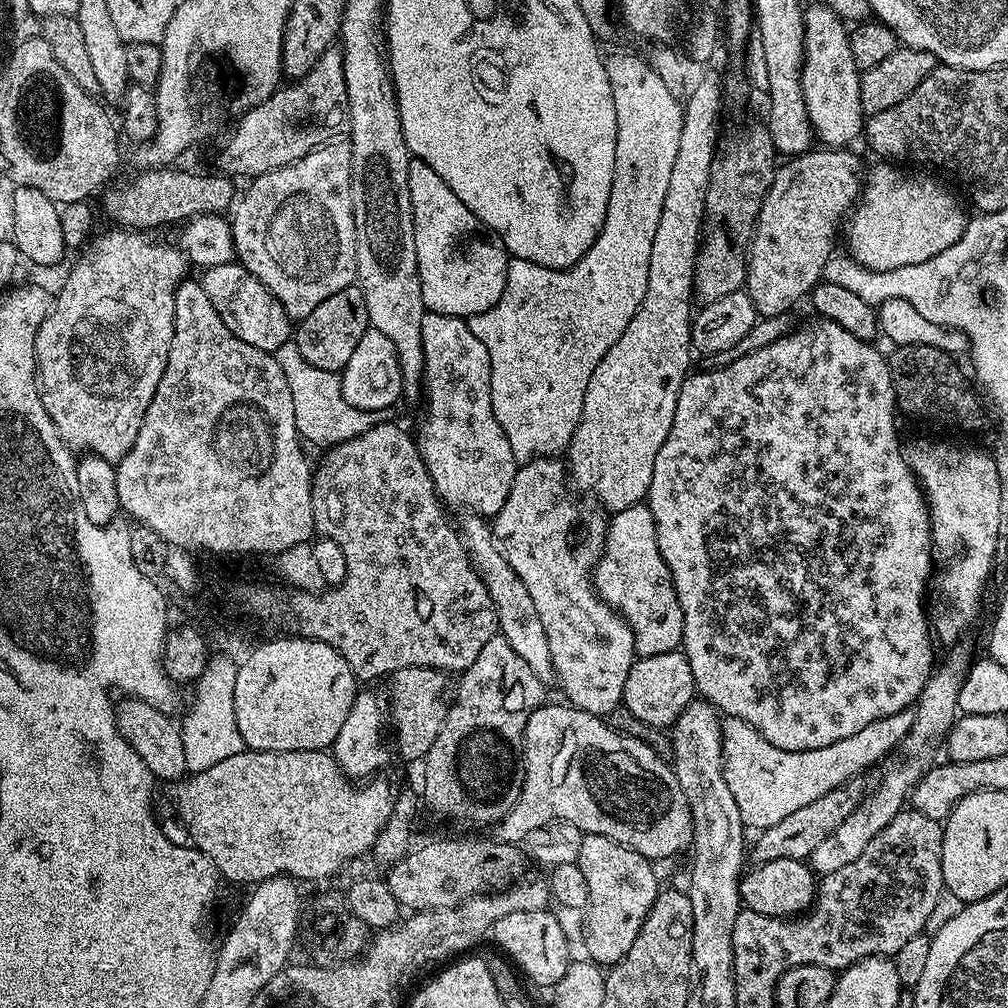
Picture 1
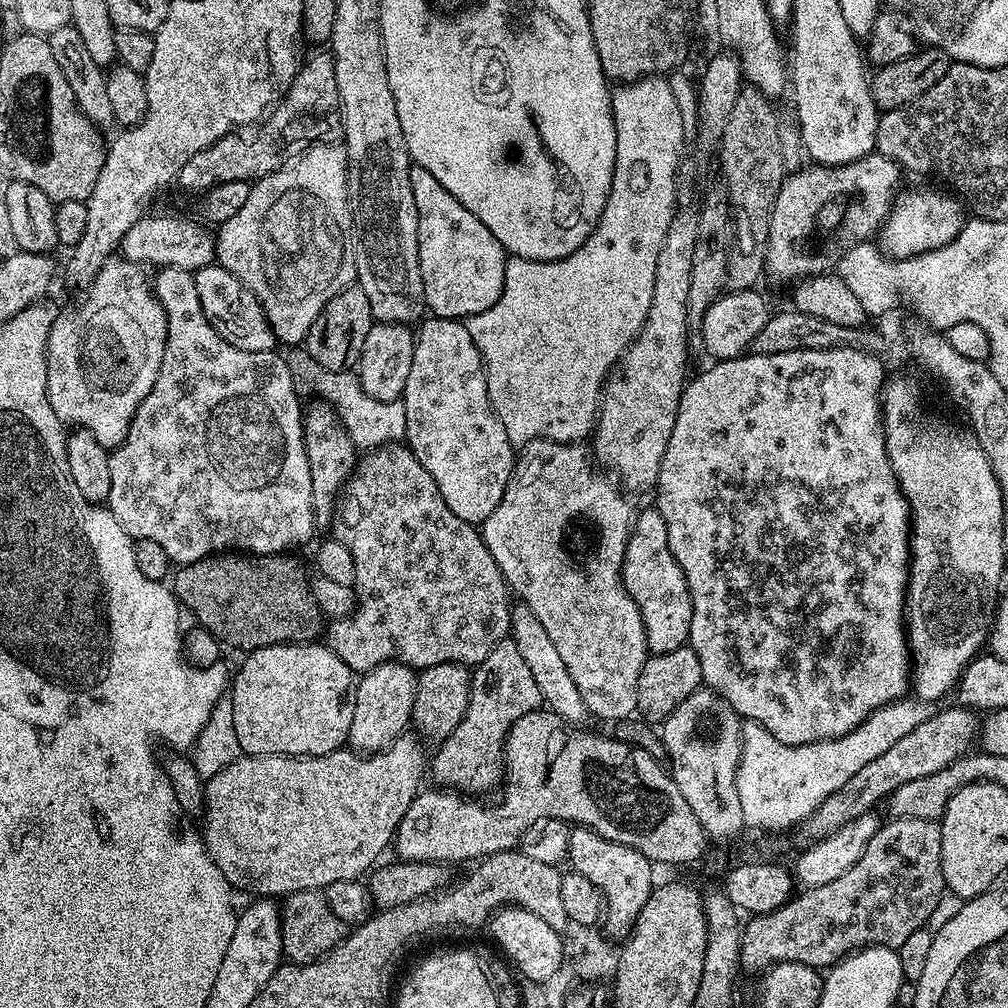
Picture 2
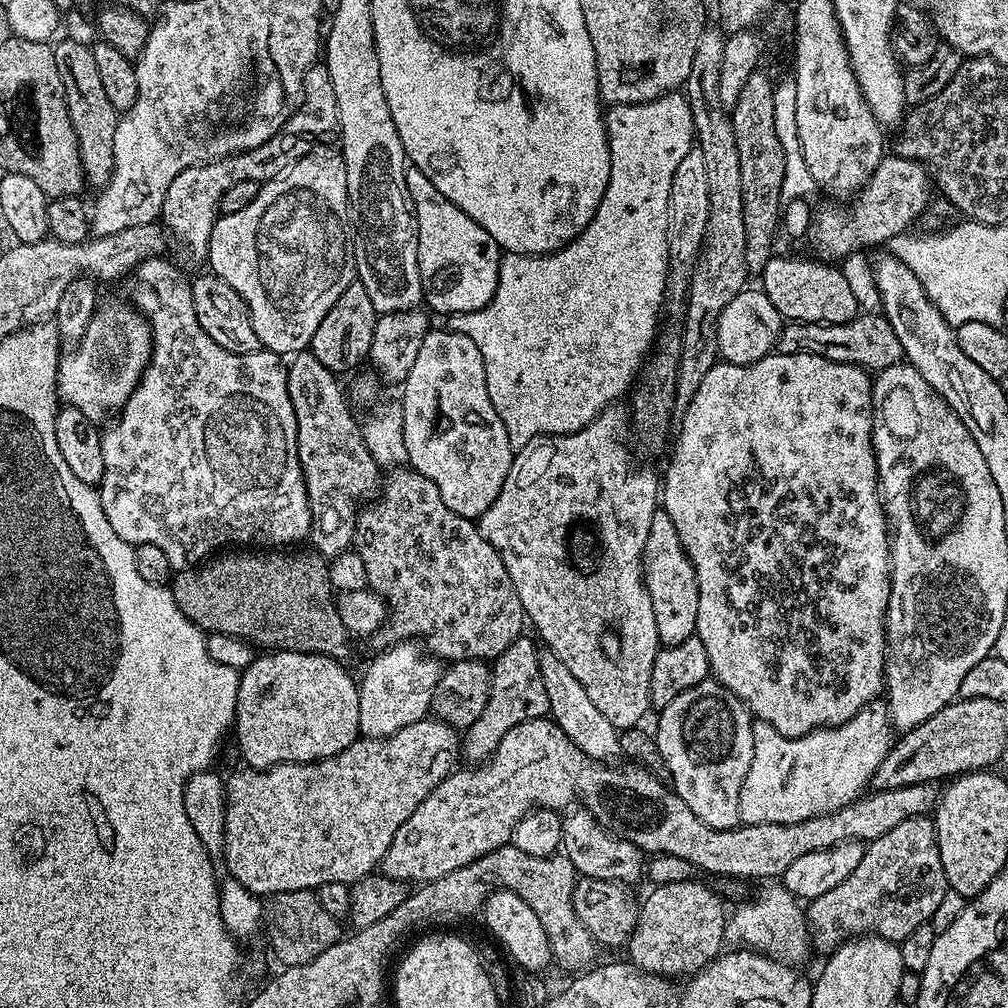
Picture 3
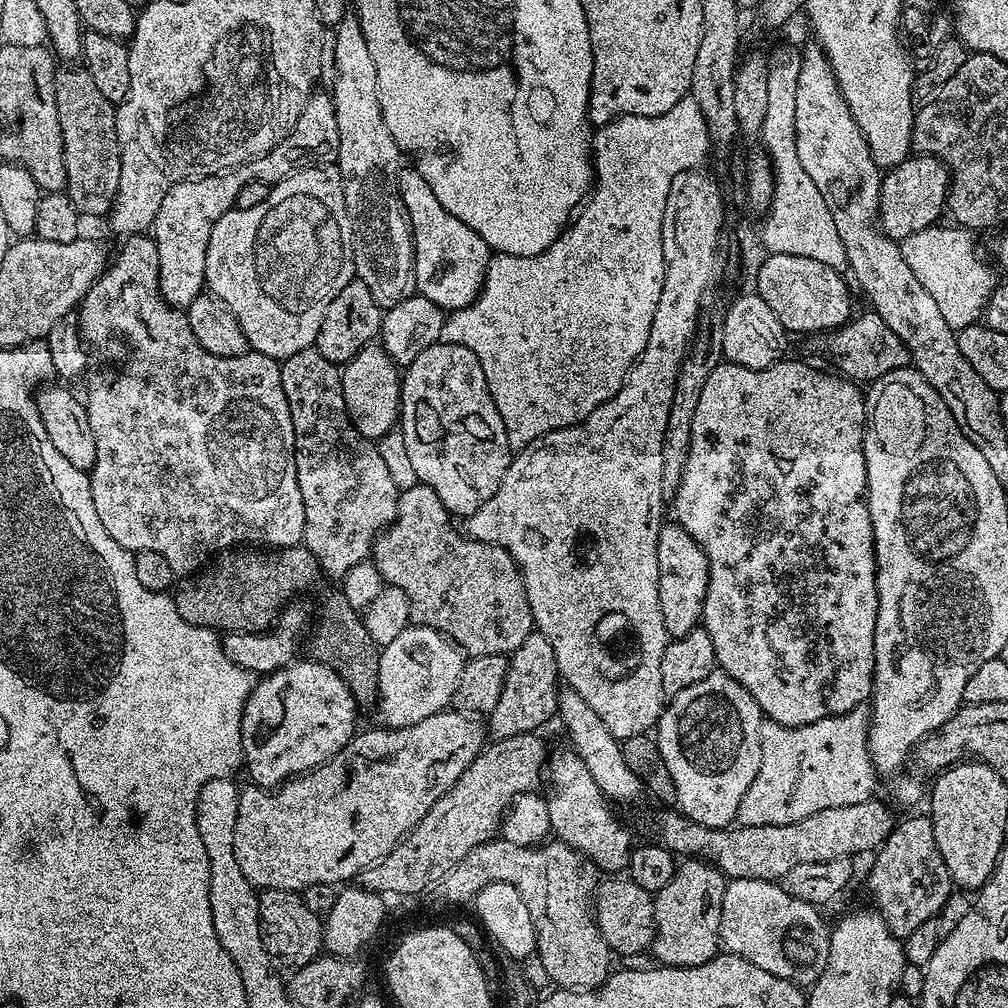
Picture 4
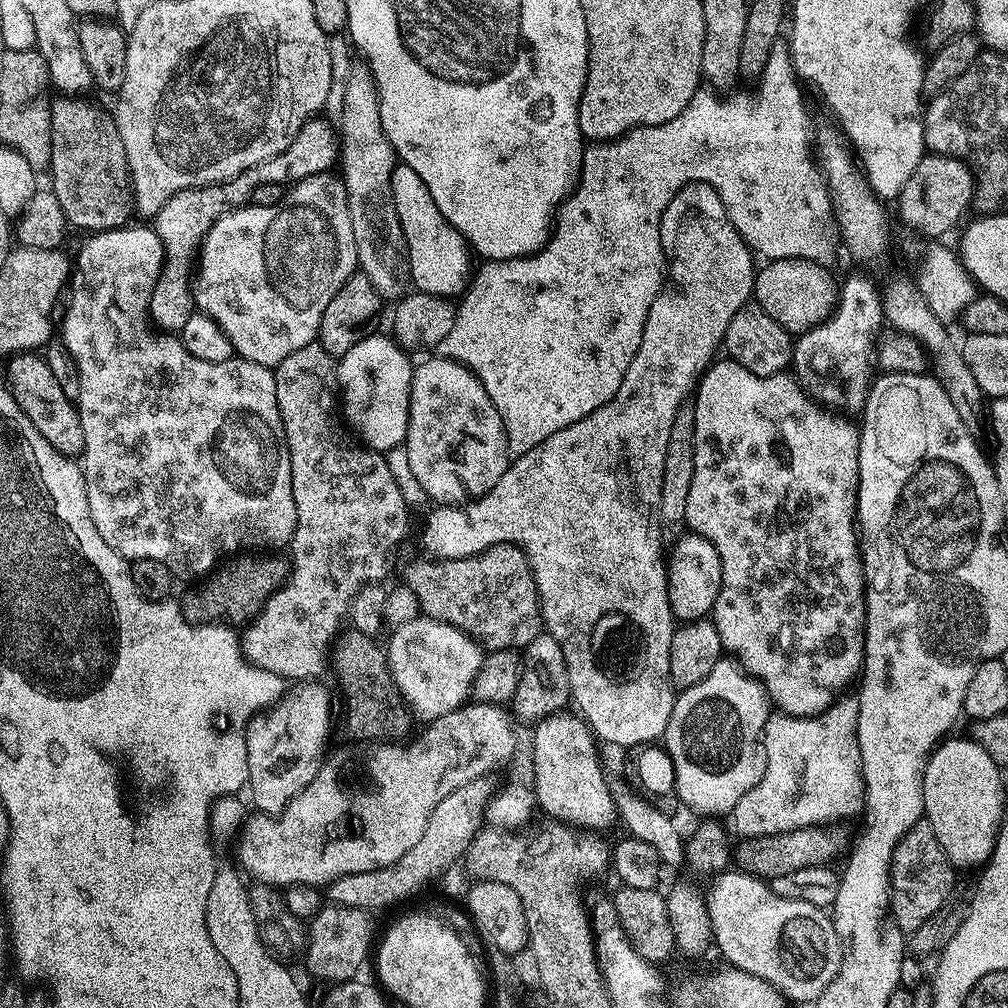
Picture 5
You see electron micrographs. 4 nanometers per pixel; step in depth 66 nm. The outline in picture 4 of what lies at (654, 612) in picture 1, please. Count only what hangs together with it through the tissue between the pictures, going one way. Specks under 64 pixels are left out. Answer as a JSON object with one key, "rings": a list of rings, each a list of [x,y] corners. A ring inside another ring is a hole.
{"rings":[[[661,523],[658,534],[658,602],[662,602],[662,622],[666,622],[669,637],[684,636],[701,623],[709,582],[710,570],[702,546],[698,546],[680,524]]]}

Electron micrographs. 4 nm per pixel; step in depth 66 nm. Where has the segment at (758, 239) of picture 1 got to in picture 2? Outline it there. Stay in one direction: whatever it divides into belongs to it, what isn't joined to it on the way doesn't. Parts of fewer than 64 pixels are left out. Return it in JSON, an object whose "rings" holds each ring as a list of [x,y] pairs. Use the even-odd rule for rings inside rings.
{"rings":[[[877,151],[849,164],[816,164],[811,167],[793,176],[791,173],[778,190],[778,198],[772,203],[772,213],[768,219],[768,245],[764,251],[764,271],[767,279],[777,280],[780,284],[791,285],[793,282],[803,282],[810,276],[827,273],[840,256],[846,254],[846,250],[871,241],[884,223],[897,191],[896,183],[902,175],[900,165]]]}

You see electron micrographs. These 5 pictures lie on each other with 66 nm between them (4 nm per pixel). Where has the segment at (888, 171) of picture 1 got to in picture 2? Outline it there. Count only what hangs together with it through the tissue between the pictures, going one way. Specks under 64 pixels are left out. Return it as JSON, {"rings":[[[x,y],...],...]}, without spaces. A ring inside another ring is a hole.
{"rings":[[[932,188],[902,192],[895,197],[887,216],[884,217],[884,223],[878,229],[878,240],[880,236],[881,244],[879,247],[883,255],[889,258],[920,256],[923,252],[938,250],[938,246],[946,246],[946,242],[954,239],[964,228],[966,208],[955,195],[947,191],[935,192]]]}

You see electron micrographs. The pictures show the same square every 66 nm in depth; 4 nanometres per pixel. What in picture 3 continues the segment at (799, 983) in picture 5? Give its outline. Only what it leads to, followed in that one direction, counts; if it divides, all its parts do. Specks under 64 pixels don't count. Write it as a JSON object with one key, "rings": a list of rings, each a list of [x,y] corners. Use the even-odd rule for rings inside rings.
{"rings":[[[783,886],[768,888],[753,900],[745,899],[736,913],[731,913],[730,924],[745,940],[747,947],[762,956],[768,956],[782,964],[804,966],[808,955],[813,955],[812,935],[808,932],[808,917],[801,901],[791,896]]]}

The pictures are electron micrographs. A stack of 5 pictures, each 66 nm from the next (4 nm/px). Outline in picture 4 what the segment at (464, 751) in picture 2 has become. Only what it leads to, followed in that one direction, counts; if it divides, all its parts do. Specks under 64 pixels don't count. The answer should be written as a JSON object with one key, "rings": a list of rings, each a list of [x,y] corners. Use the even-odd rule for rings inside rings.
{"rings":[[[533,630],[508,656],[506,682],[502,686],[502,698],[498,698],[498,706],[487,717],[486,728],[493,737],[520,736],[524,732],[536,732],[548,719],[557,715],[560,707],[562,681],[558,662],[554,658],[554,646],[550,646],[547,638]]]}

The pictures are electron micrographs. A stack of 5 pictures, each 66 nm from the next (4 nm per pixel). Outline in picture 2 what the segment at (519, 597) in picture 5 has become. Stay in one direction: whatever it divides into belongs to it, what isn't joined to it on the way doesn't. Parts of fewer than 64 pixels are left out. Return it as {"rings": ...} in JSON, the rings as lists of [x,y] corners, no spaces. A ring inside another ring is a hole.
{"rings":[[[407,443],[383,444],[381,448],[371,449],[367,454],[359,457],[354,475],[344,485],[338,497],[338,503],[334,509],[335,528],[335,539],[343,542],[354,558],[354,578],[356,579],[354,591],[357,605],[352,615],[333,619],[327,625],[326,644],[334,654],[338,654],[338,658],[342,658],[342,662],[346,662],[346,666],[350,666],[353,674],[363,674],[374,670],[380,664],[389,662],[407,664],[413,670],[423,670],[439,664],[475,666],[481,664],[486,654],[490,654],[490,650],[494,650],[494,646],[498,646],[498,642],[509,635],[512,626],[512,610],[510,599],[508,600],[510,585],[504,581],[498,562],[494,562],[481,529],[477,525],[467,524],[462,518],[458,518],[458,514],[454,514],[454,510],[450,510],[450,506],[446,506],[446,498],[438,494],[438,482],[434,482],[434,478],[426,474],[426,466],[422,466],[422,462],[414,458]]]}

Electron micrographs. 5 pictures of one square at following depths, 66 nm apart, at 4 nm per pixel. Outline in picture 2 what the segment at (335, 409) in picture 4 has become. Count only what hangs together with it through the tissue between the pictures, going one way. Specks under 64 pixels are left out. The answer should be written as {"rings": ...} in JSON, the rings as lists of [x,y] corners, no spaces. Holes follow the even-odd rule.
{"rings":[[[314,402],[310,408],[305,407],[302,415],[304,418],[304,445],[306,458],[310,462],[310,482],[312,483],[312,505],[316,511],[317,529],[331,525],[334,520],[334,509],[338,497],[345,484],[355,473],[358,463],[358,449],[353,444],[350,434],[340,424],[337,414],[323,402]]]}

